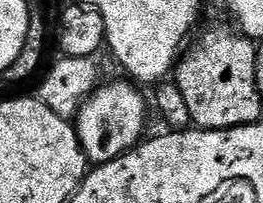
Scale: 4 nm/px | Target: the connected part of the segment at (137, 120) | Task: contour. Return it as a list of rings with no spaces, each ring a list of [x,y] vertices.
[[[132,81],[109,82],[98,85],[77,113],[75,129],[86,159],[90,163],[110,162],[142,141],[145,130],[145,98]]]

